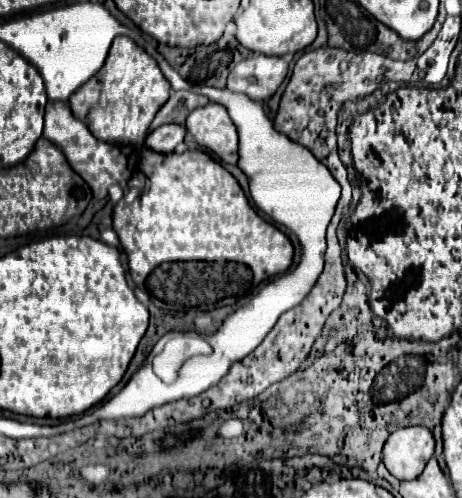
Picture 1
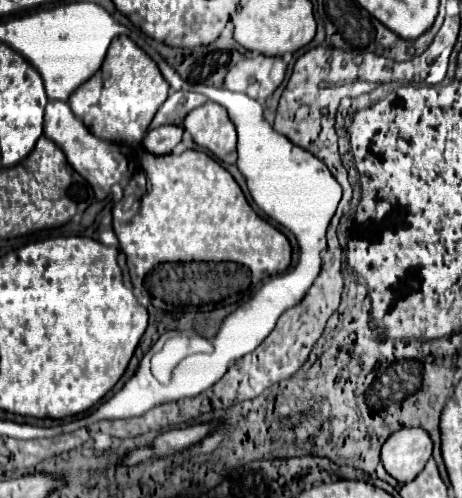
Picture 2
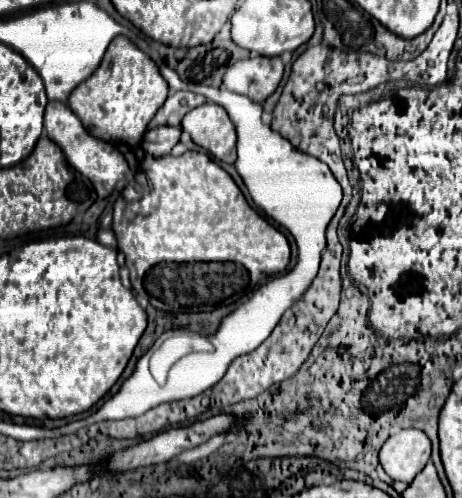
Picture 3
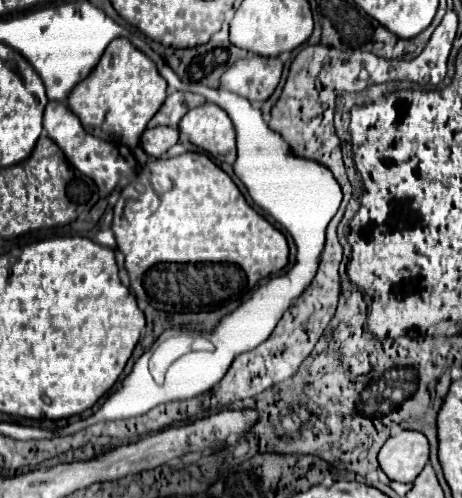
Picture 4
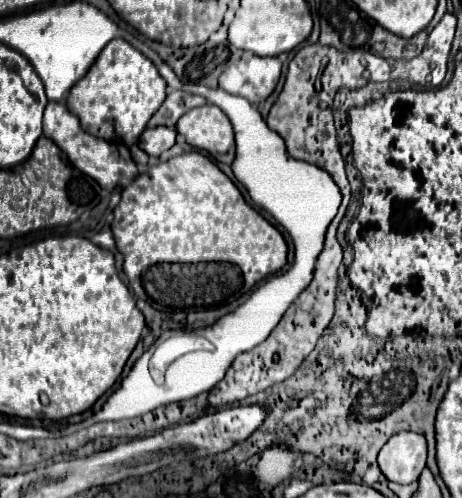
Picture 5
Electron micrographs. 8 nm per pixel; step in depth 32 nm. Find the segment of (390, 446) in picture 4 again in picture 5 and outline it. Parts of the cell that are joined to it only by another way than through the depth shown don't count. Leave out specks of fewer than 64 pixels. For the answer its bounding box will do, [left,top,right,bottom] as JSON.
[378,432,426,482]

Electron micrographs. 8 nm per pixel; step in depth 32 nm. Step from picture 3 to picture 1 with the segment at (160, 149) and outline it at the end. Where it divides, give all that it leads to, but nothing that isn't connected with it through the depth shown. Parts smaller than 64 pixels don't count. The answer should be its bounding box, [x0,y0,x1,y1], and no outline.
[146,124,186,152]

